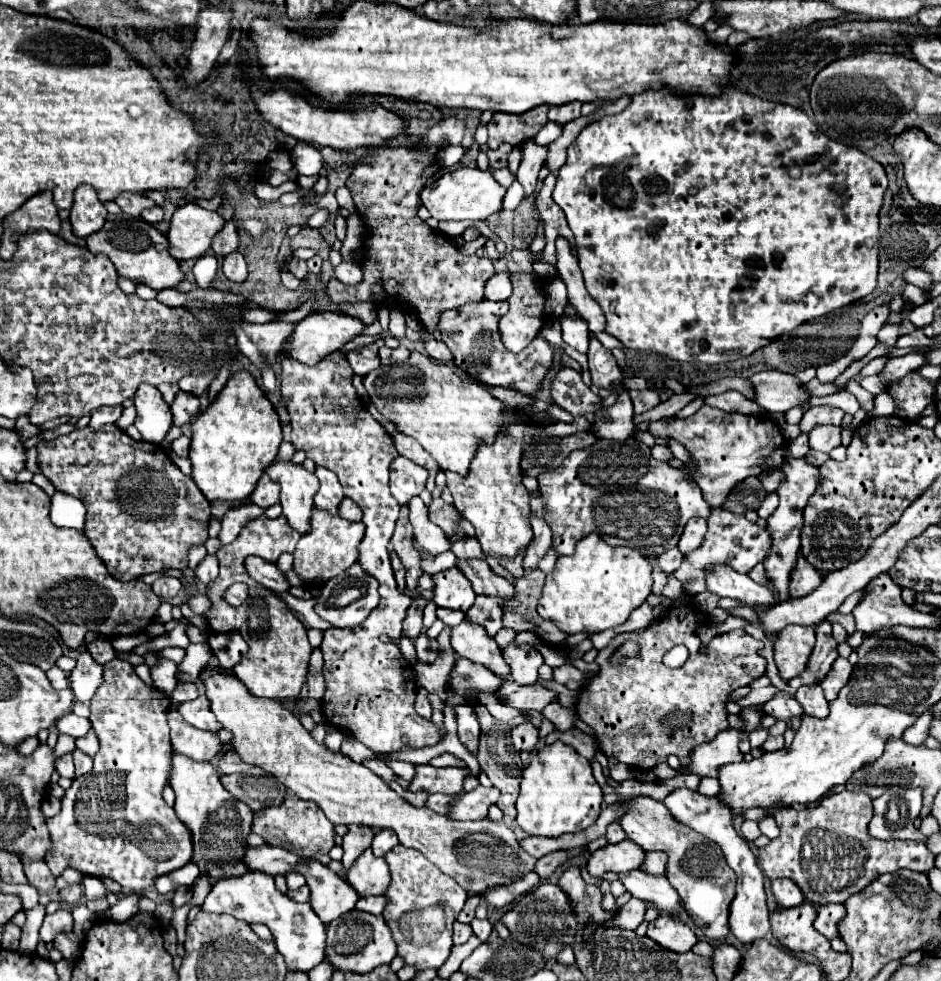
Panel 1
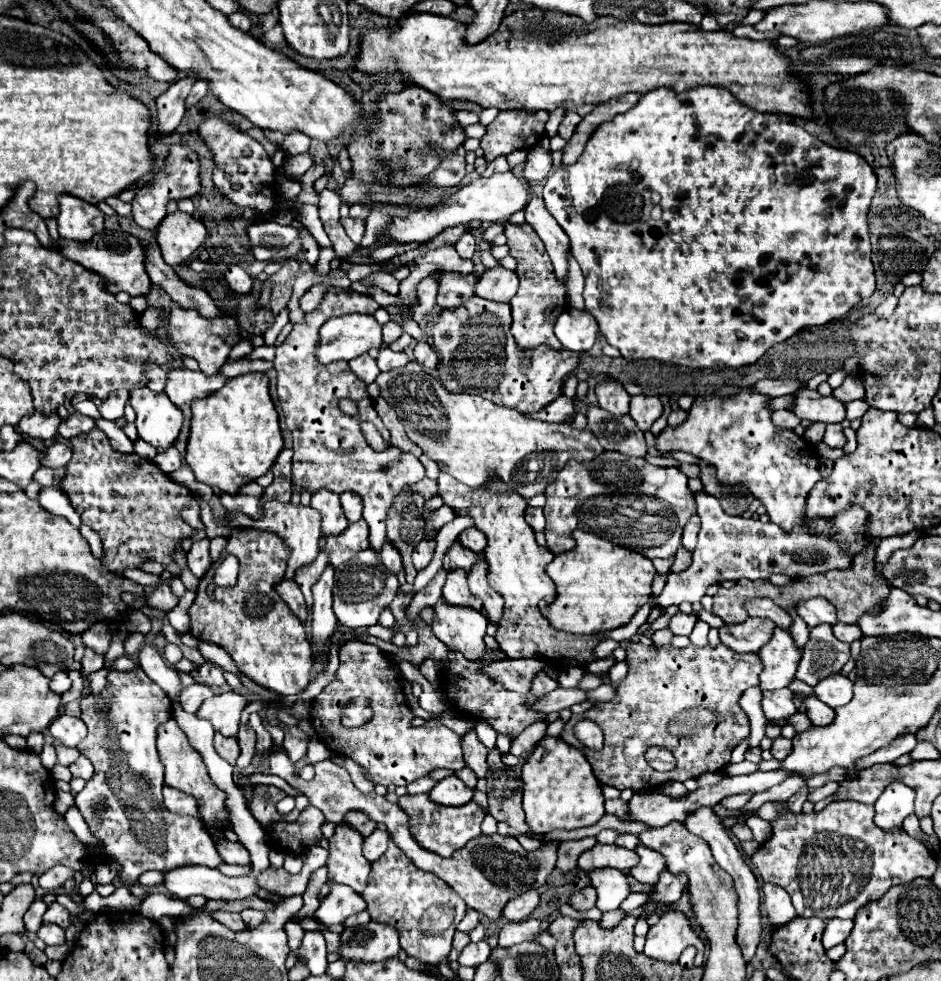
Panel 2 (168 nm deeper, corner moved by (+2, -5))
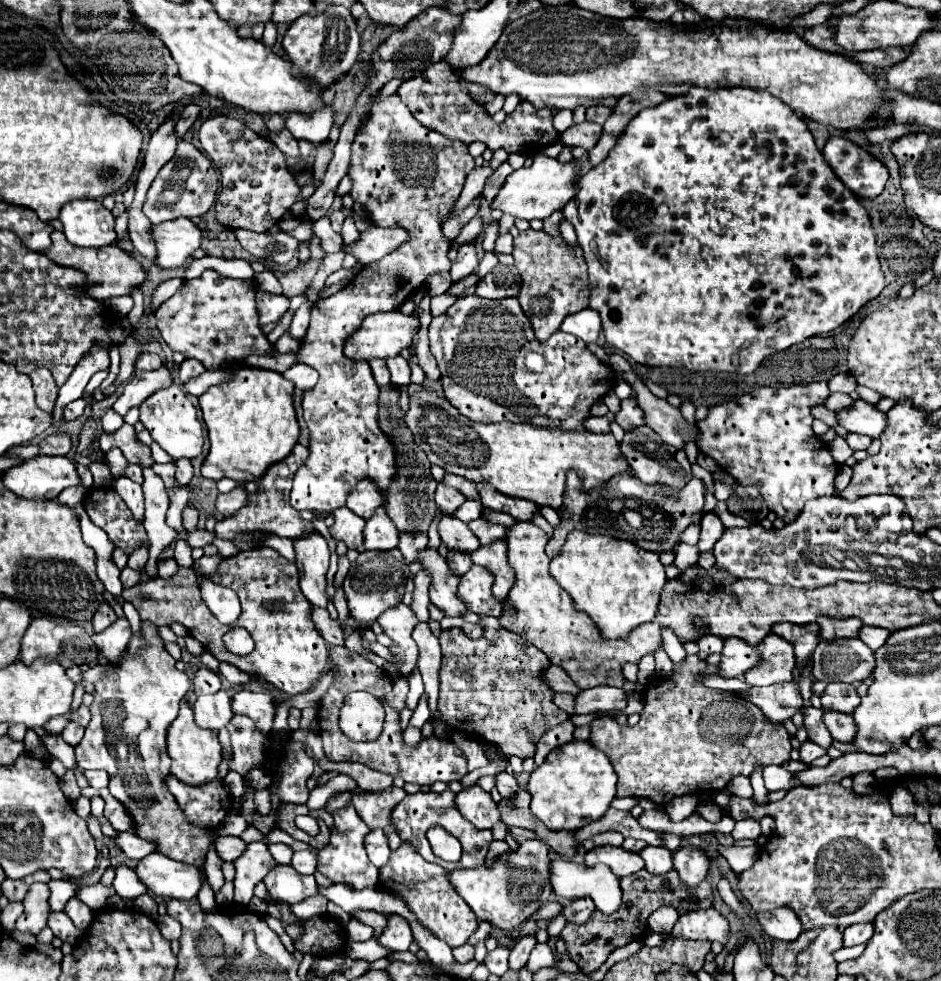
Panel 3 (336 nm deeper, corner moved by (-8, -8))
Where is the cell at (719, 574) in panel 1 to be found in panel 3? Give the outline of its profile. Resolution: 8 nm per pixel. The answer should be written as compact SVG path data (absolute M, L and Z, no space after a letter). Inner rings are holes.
M774 624L772 626L772 632L774 634L780 634L782 638L786 638L788 642L794 644L794 654L798 658L798 666L794 670L794 680L798 678L800 674L800 668L802 668L802 662L806 662L812 652L814 652L814 646L820 642L820 636L818 636L818 624L806 624L806 626L794 626L794 624Z

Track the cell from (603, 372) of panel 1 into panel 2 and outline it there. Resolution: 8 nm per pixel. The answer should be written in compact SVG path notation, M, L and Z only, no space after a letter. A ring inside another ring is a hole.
M604 379L596 387L596 395L598 395L598 405L602 409L606 409L608 413L612 413L612 415L626 415L628 413L630 395L626 393L626 389L620 383L612 383L612 381Z

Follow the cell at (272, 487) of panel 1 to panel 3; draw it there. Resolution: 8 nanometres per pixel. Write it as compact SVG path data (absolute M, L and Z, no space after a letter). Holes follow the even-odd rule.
M236 486L232 492L218 496L216 508L218 508L218 512L220 512L224 518L234 516L242 506L248 504L248 496L250 496L250 494L248 494L242 486Z

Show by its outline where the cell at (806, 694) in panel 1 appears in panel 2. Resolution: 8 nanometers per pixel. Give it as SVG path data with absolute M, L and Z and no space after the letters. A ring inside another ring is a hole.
M810 695L804 699L804 705L806 705L806 715L810 717L812 725L816 727L824 727L828 723L832 723L834 719L834 709L828 707L826 703L820 703L820 699L816 695Z

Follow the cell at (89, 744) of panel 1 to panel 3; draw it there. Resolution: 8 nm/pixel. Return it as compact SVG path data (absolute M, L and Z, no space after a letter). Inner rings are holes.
M48 734L48 736L42 738L42 742L44 742L46 750L64 764L64 768L74 768L76 766L74 748L70 744L66 744L58 734Z

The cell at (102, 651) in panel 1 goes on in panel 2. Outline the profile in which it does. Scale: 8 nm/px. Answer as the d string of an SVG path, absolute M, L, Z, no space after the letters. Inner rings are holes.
M96 623L96 627L88 627L88 631L82 633L84 637L84 645L92 647L96 653L106 653L112 633L110 633L110 625L108 623Z

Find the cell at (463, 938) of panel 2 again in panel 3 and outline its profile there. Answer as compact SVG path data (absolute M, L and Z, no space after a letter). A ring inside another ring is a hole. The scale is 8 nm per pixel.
M466 942L464 946L460 946L460 948L454 948L452 952L454 952L456 962L460 962L460 964L470 962L470 960L474 958L474 946L472 946L472 944L468 944L468 942Z

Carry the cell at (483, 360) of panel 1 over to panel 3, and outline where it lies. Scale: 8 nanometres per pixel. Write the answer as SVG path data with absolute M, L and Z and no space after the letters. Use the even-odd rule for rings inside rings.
M460 296L440 318L430 324L432 354L442 372L446 398L460 410L462 416L474 422L530 422L532 426L560 426L562 430L584 430L582 420L590 416L590 406L616 384L616 372L604 366L580 340L572 334L556 332L544 344L532 334L532 326L524 316L518 298L488 300L478 296ZM526 352L540 352L546 358L546 370L540 374L528 372L524 366Z

